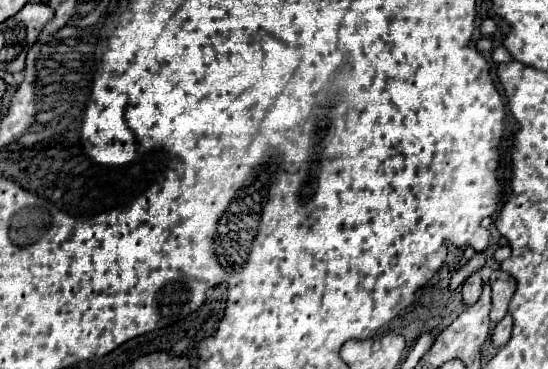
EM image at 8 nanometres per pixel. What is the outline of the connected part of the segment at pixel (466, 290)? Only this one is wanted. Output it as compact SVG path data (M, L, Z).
M476 272L476 274L468 276L466 282L462 284L462 296L464 296L464 302L466 302L468 306L476 304L478 298L480 298L480 292L482 292L482 278L480 278L480 274Z

